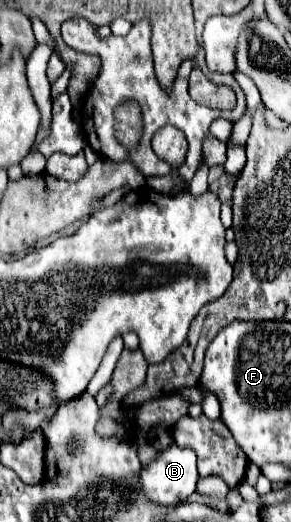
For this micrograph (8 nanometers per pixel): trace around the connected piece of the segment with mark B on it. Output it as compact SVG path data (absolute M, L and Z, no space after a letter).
M171 443L159 457L145 465L139 483L151 501L161 505L177 505L185 501L197 485L197 457L193 449L181 449Z

